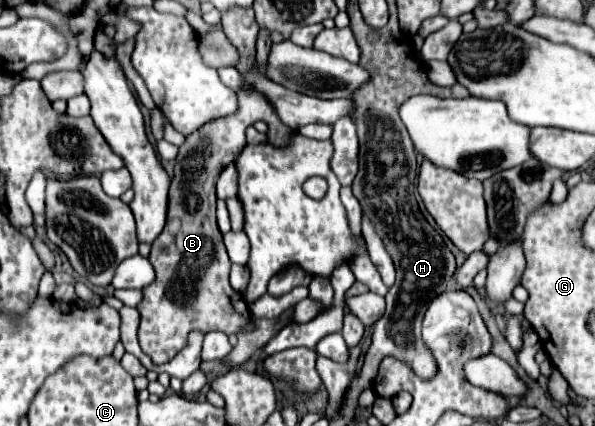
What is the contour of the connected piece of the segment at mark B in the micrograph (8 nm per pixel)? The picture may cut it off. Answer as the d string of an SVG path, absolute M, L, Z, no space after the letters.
M250 85L238 91L238 109L228 115L214 119L186 137L178 147L178 157L174 165L174 177L168 193L168 219L164 231L152 243L150 263L156 271L156 279L150 287L144 287L144 299L138 305L140 329L138 339L142 351L152 359L154 365L168 363L186 347L188 333L200 331L222 331L228 337L236 337L236 345L230 355L222 359L226 369L244 365L258 349L262 349L278 331L292 325L294 309L286 309L276 319L256 319L252 317L244 297L232 289L228 281L230 259L222 243L222 233L216 225L216 181L224 167L232 163L246 145L246 127L257 121L268 125L268 140L276 147L290 145L296 131L284 125L272 107L272 103Z

